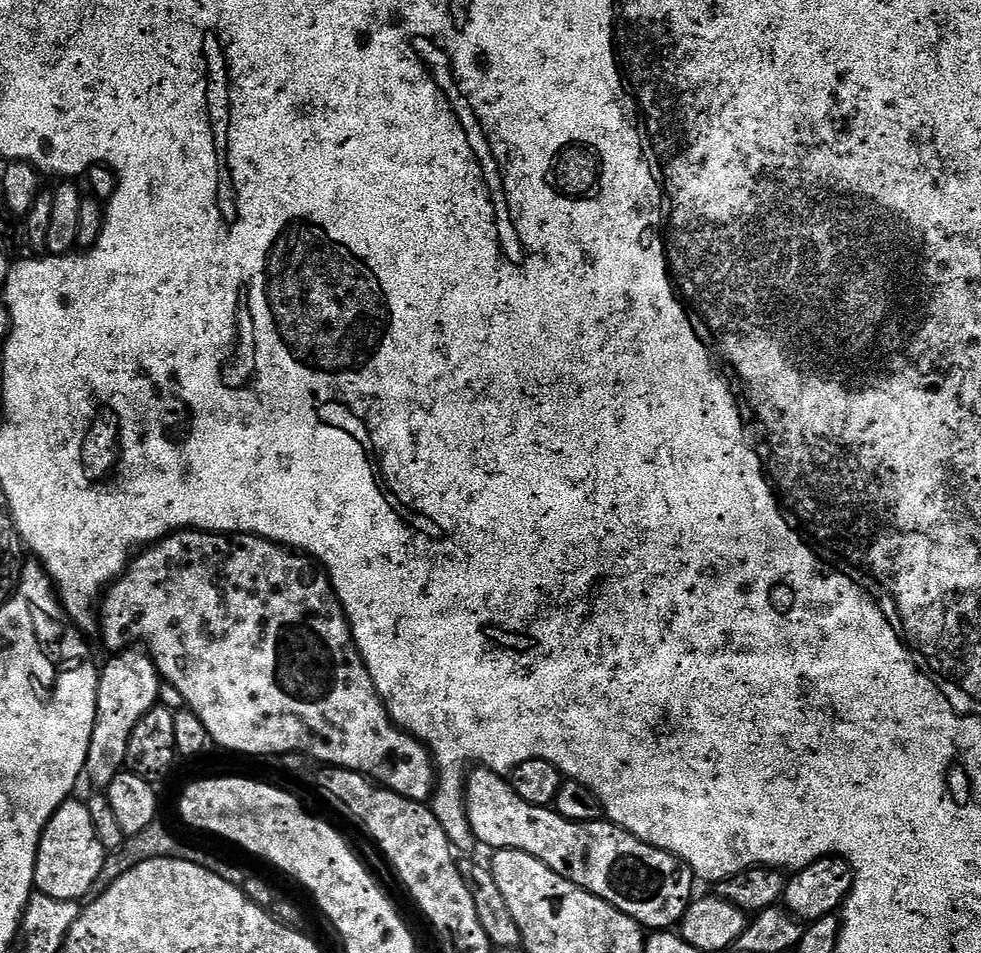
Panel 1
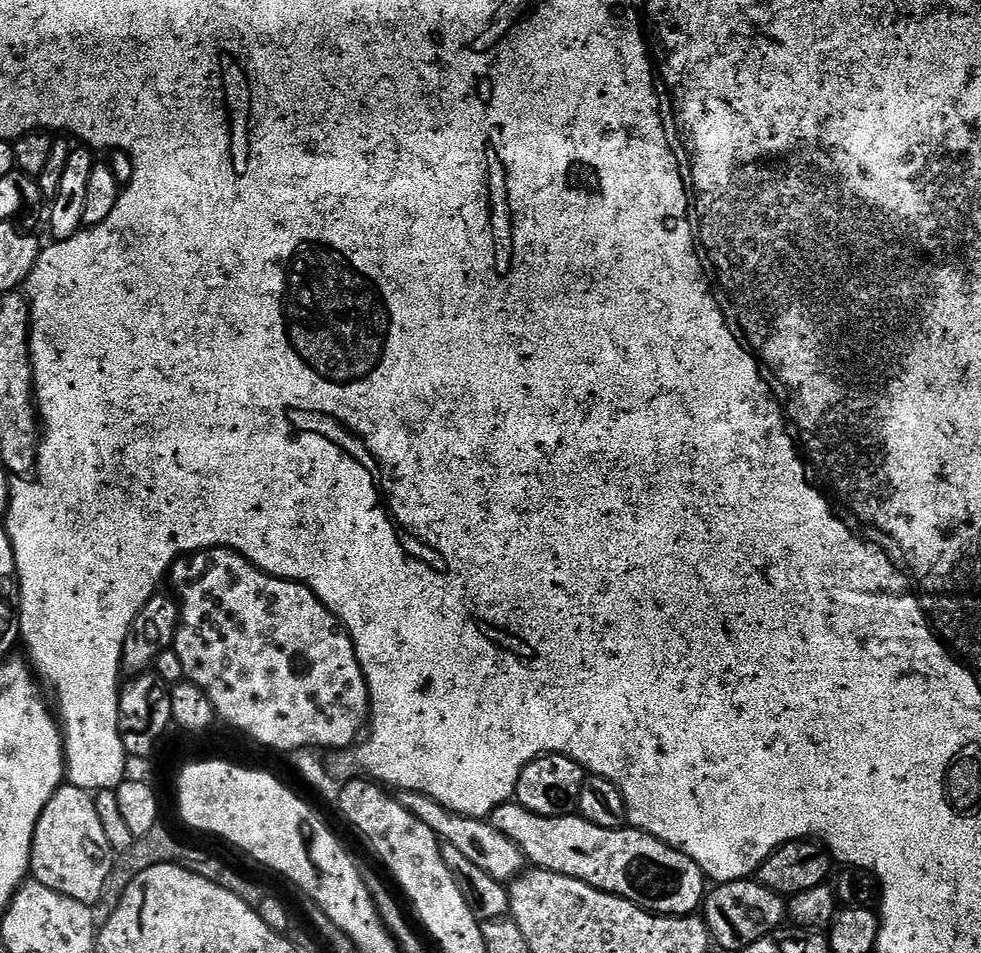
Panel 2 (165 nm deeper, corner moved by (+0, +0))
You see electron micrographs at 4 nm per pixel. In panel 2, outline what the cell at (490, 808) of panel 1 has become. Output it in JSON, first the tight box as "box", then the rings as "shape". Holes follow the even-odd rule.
{"box":[490,802,706,916],"shape":[[[509,802],[492,811],[490,822],[510,842],[514,842],[524,852],[525,861],[547,872],[557,872],[575,880],[586,882],[591,888],[608,892],[612,896],[620,896],[623,900],[634,902],[647,912],[655,912],[658,916],[691,916],[703,905],[706,899],[706,877],[686,854],[678,849],[663,844],[648,832],[639,828],[625,826],[606,830],[602,826],[594,826],[586,822],[578,814],[571,816],[539,816],[526,810],[521,804]]]}

